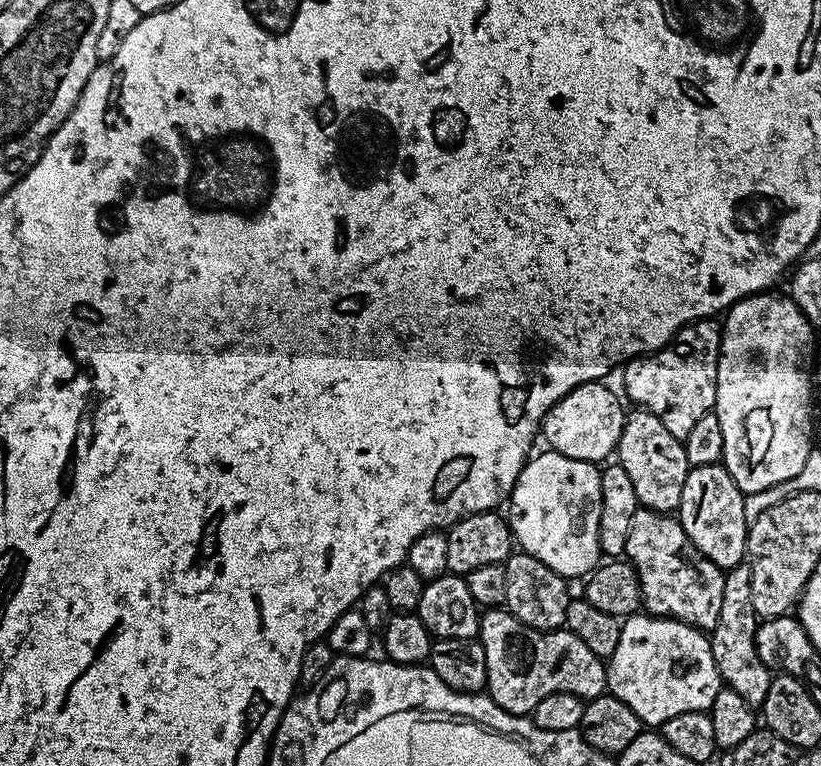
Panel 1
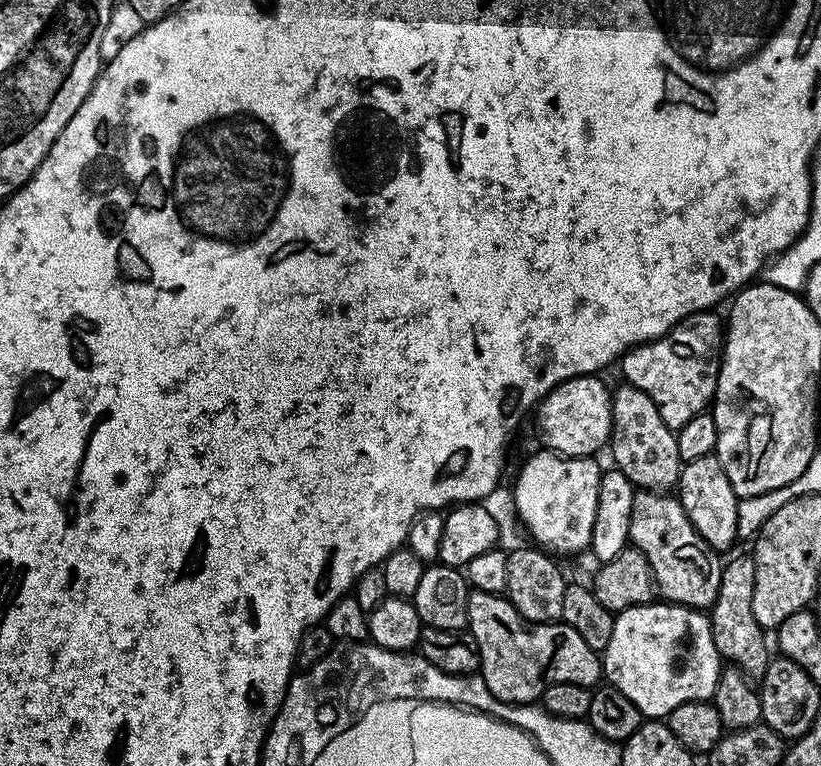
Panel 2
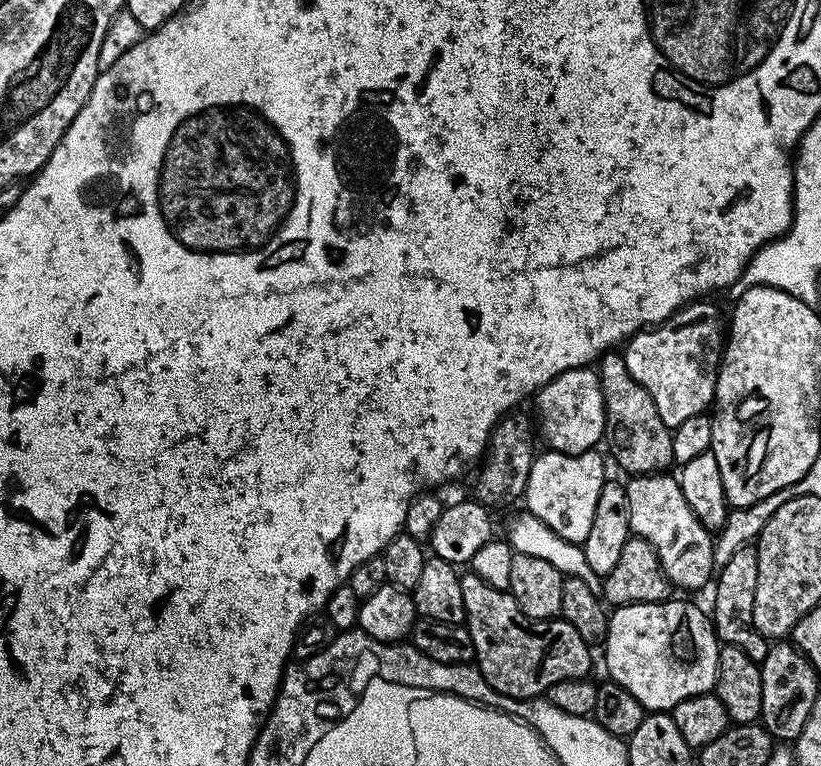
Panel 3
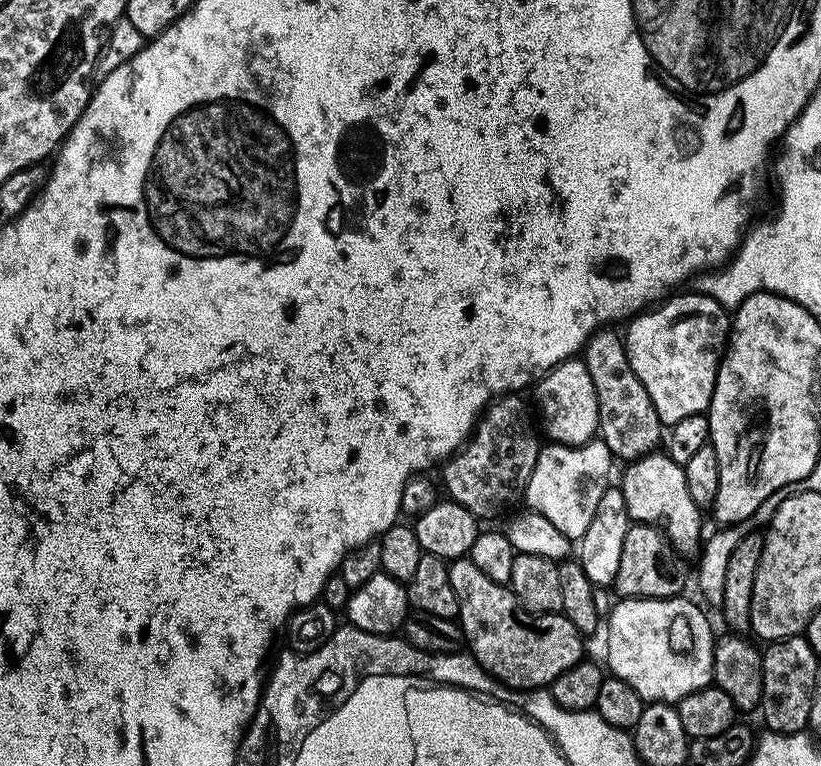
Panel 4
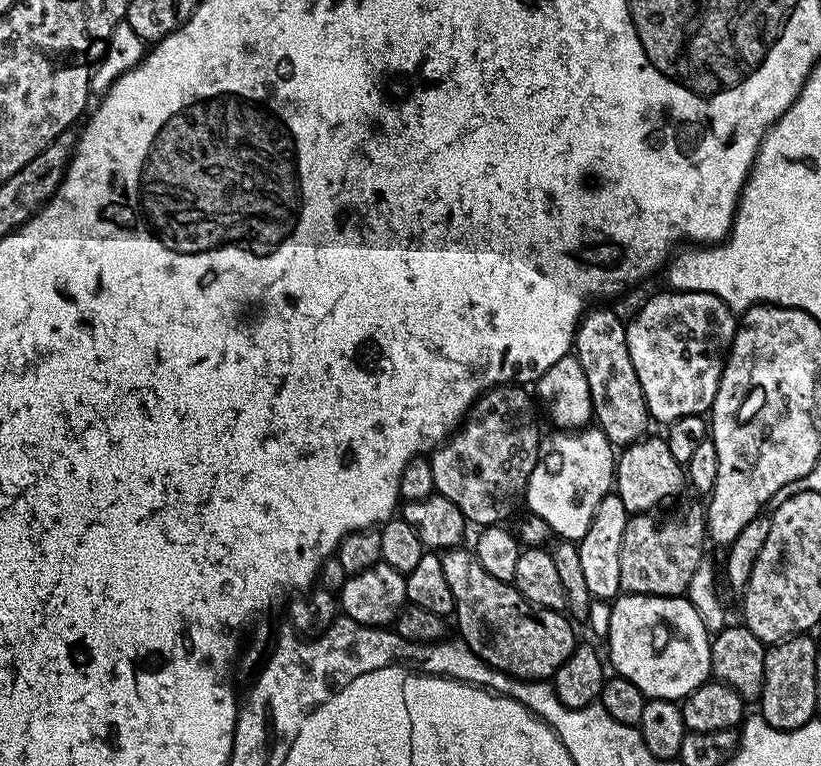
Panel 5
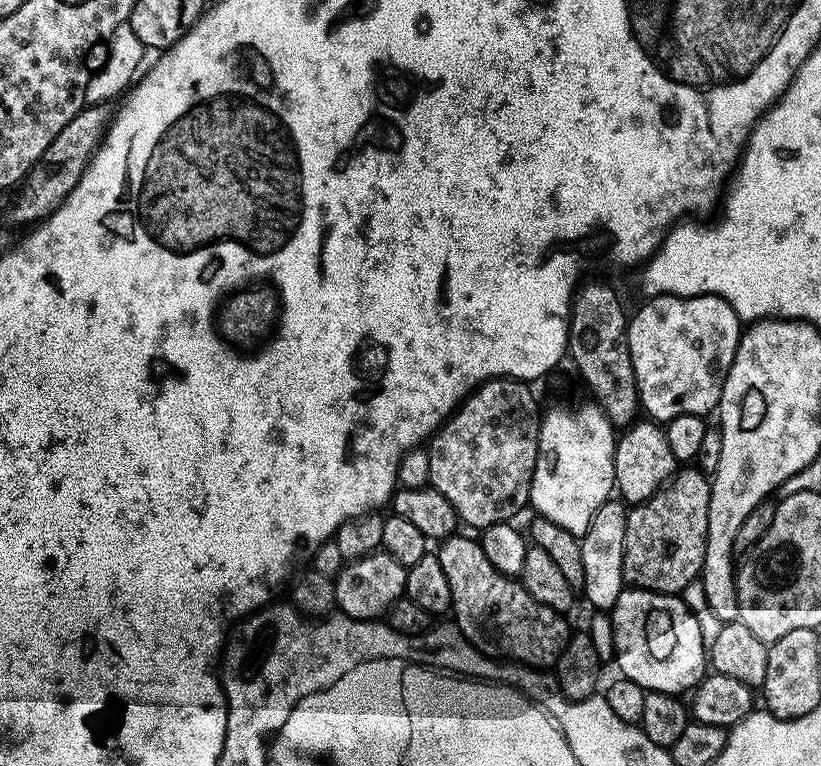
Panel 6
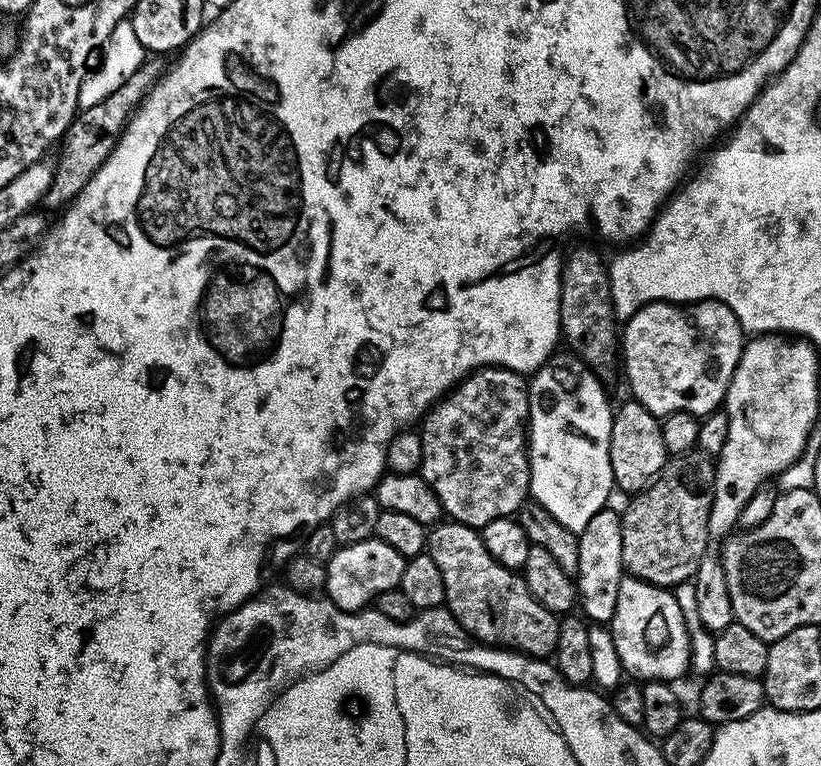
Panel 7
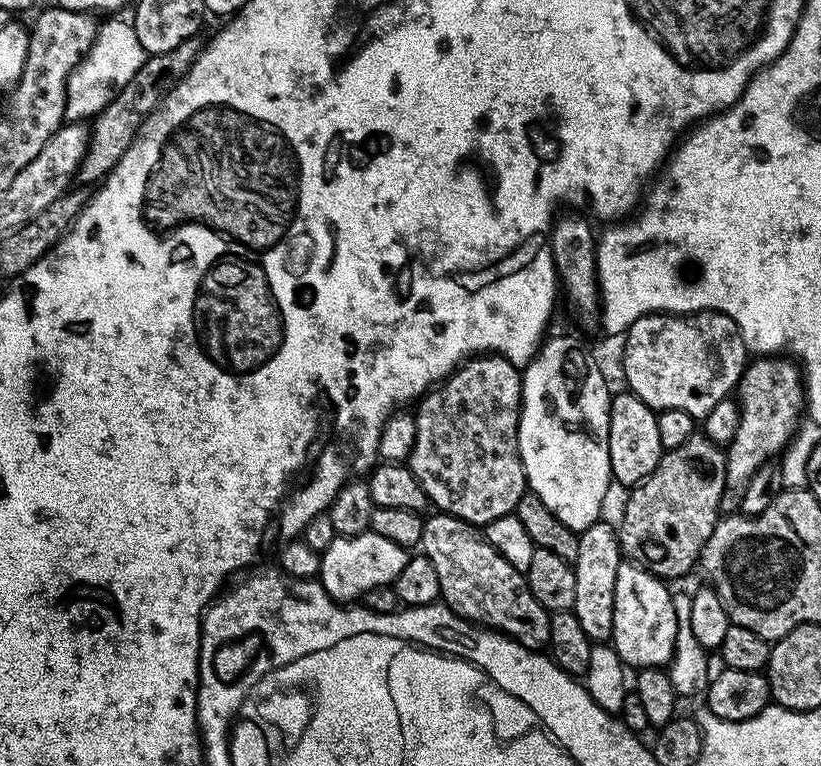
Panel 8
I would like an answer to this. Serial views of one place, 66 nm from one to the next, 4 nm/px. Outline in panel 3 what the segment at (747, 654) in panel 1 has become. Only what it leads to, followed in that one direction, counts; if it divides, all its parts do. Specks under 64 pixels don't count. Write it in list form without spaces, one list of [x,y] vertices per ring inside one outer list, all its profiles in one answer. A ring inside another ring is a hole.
[[[749,546],[736,551],[730,562],[719,565],[714,576],[716,597],[710,607],[712,627],[716,629],[716,639],[721,645],[733,644],[741,648],[757,662],[768,656],[770,641],[754,626],[754,590],[758,590],[758,554],[755,547]]]

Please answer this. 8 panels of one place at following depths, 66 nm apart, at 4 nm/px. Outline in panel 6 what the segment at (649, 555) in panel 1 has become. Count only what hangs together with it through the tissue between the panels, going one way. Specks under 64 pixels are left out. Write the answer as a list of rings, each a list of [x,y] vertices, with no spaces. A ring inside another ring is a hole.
[[[640,418],[619,433],[614,454],[615,491],[625,505],[643,504],[649,500],[672,479],[677,468],[678,462],[674,454],[670,454],[670,442],[666,442],[666,434],[659,423]]]

